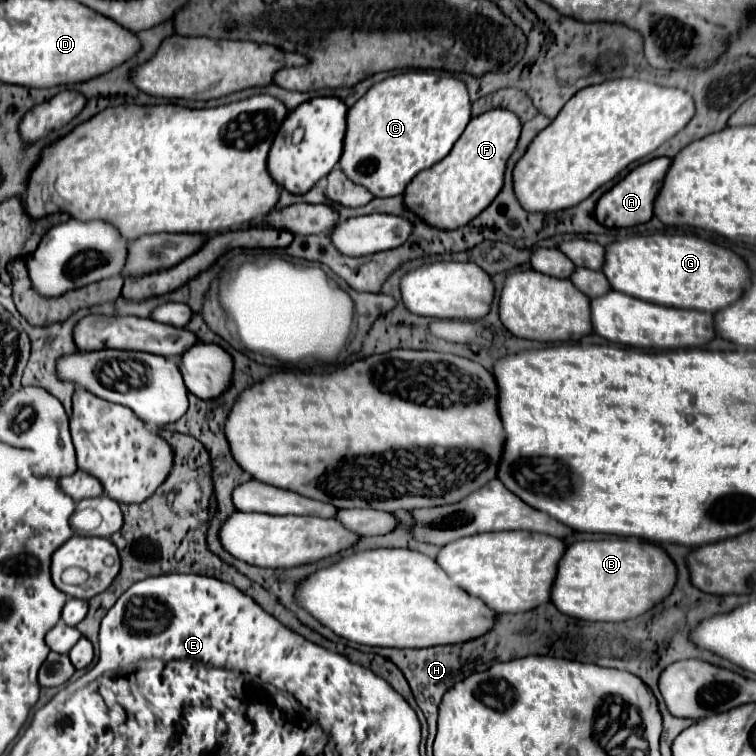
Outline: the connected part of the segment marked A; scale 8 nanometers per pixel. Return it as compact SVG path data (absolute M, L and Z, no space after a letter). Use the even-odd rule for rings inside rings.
M658 157L652 159L636 169L632 169L622 181L618 181L610 191L606 191L598 203L596 203L596 219L600 225L606 227L632 227L638 223L646 223L652 219L652 207L654 207L654 199L658 195L658 189L664 181L664 175L670 167L670 159L666 157Z

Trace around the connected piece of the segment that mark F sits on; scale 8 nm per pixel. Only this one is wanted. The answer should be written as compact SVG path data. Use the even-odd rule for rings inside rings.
M492 109L492 111L486 111L474 117L468 123L464 135L454 145L454 151L450 151L450 155L446 155L442 163L436 163L434 167L430 167L430 171L422 171L422 175L414 177L408 183L404 191L404 207L416 213L426 225L436 227L436 229L456 229L456 227L470 223L476 215L480 215L494 201L494 197L498 195L498 189L502 189L504 167L506 167L510 153L514 151L518 143L520 129L522 129L520 119L512 111L506 111L506 109Z

